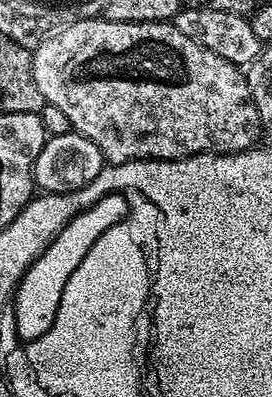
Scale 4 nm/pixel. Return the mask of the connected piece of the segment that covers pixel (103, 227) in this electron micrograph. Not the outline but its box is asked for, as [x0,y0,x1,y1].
[18,192,129,336]

